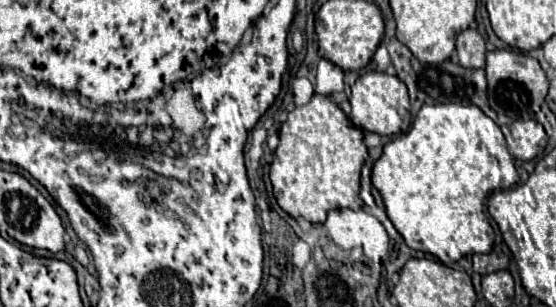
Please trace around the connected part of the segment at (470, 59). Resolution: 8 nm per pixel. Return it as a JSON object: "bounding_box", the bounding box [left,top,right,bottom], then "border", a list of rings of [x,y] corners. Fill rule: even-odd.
{"bounding_box":[456,29,486,69],"border":[[[466,29],[458,35],[456,41],[456,53],[462,67],[468,69],[480,69],[486,65],[486,47],[484,39],[476,29]]]}

